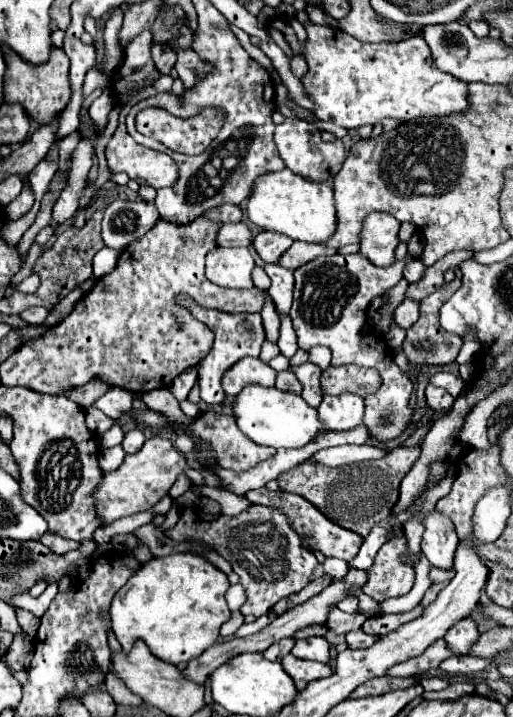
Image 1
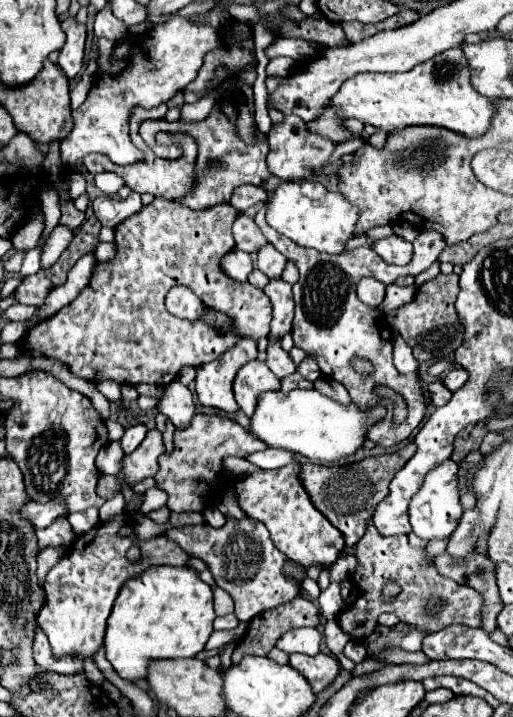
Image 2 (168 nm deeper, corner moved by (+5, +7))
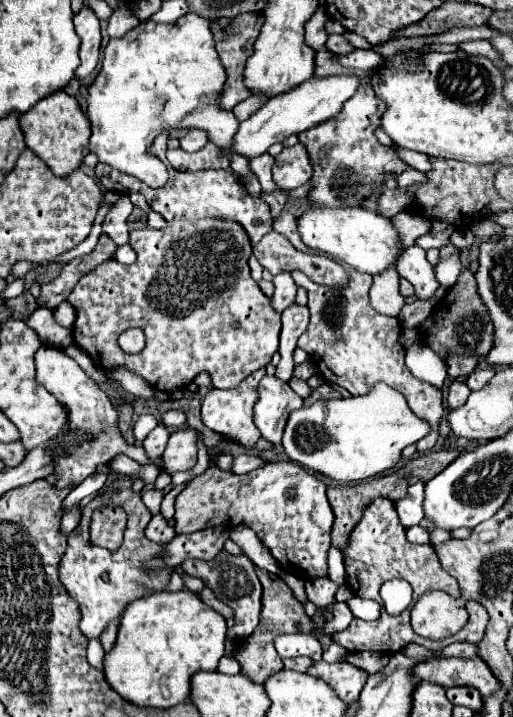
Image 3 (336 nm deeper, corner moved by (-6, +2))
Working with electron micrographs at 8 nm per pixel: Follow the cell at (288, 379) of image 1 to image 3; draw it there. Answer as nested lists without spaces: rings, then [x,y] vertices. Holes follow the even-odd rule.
[[[322,383],[320,387],[312,389],[310,397],[308,397],[308,399],[304,399],[304,405],[308,407],[308,405],[312,405],[312,403],[320,401],[320,399],[336,399],[336,397],[342,397],[342,395],[340,395],[340,391],[338,391],[338,387],[332,387],[332,385],[328,385],[328,383]]]

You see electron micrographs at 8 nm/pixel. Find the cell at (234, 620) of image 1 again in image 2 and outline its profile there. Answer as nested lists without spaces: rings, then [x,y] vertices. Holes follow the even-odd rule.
[[[211,586],[211,590],[213,590],[213,600],[215,600],[217,616],[233,614],[233,600],[231,600],[231,596],[225,590],[217,588],[217,586]]]

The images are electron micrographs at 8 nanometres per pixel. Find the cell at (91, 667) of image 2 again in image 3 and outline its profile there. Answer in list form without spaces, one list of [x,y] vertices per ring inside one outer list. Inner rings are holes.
[[[90,639],[88,641],[88,663],[96,669],[102,671],[102,665],[104,665],[104,649],[100,645],[98,639]]]

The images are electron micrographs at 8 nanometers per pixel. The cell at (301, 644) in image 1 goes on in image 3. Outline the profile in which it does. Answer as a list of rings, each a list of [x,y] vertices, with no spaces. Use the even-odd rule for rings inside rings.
[[[280,635],[274,643],[280,657],[306,655],[312,661],[322,659],[322,645],[316,635]]]

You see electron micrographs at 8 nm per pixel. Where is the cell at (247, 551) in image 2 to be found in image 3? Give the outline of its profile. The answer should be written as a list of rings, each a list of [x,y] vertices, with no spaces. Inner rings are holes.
[[[228,551],[220,553],[220,557],[216,557],[216,561],[184,561],[182,571],[198,577],[206,583],[206,587],[210,587],[216,597],[220,601],[224,601],[226,605],[230,605],[234,609],[236,615],[236,625],[232,629],[228,629],[228,637],[234,639],[246,639],[248,635],[252,635],[252,631],[256,629],[258,621],[260,621],[260,605],[262,605],[262,585],[256,577],[256,565],[250,557],[246,557],[244,553],[240,555],[230,555]]]

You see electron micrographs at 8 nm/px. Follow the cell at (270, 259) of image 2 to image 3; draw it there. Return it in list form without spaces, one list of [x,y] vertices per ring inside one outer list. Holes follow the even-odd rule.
[[[284,271],[284,273],[278,273],[274,279],[272,279],[276,291],[274,291],[274,297],[272,297],[272,307],[282,313],[286,307],[290,307],[294,303],[294,297],[296,297],[296,283],[292,281],[292,275],[290,271]]]

